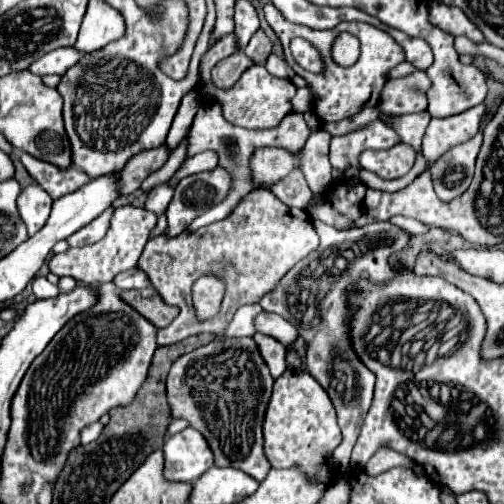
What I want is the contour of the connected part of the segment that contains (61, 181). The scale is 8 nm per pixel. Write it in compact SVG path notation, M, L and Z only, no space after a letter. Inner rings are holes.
M22 153L20 161L22 161L22 165L26 167L26 171L30 173L30 177L32 177L52 199L58 199L58 197L62 197L62 195L68 195L68 193L76 191L78 187L82 187L82 185L88 183L88 179L90 179L86 173L82 173L82 171L76 169L76 167L70 167L68 171L64 171L64 169L54 167L52 163L34 159L32 155L26 155L26 153Z

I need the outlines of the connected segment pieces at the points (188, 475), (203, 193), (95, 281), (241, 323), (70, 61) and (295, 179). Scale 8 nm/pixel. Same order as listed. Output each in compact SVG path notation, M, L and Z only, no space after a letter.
M188 427L164 443L164 475L170 481L196 483L210 467L214 467L214 453L202 433Z
M220 165L214 171L184 177L178 183L176 193L166 209L168 217L166 233L170 237L182 233L198 215L206 213L212 205L222 203L222 199L226 199L230 191L232 191L230 171L226 171Z
M120 205L114 209L114 215L110 219L110 229L104 239L100 239L94 245L86 247L74 247L68 249L66 253L54 255L50 259L50 271L58 277L62 275L72 275L76 281L82 285L100 285L112 281L118 273L134 269L138 265L138 255L142 255L142 249L156 227L158 217L146 211L144 207L134 207L134 205Z
M242 305L232 323L230 323L230 335L236 335L236 337L246 337L246 335L254 335L256 333L256 327L254 327L254 319L262 313L262 309L258 305Z
M58 47L54 51L48 51L46 55L42 55L40 59L36 59L30 65L30 71L34 75L64 75L74 63L78 63L84 57L82 51L78 51L76 47Z
M294 171L290 173L284 181L268 187L282 203L286 205L292 205L292 207L300 207L300 209L306 209L308 203L312 201L312 191L310 187L306 185L302 173Z

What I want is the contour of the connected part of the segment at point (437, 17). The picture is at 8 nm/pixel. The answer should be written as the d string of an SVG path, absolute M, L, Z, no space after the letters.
M432 1L432 5L430 5L430 21L436 27L450 33L450 35L466 35L476 43L484 41L484 35L480 33L480 29L464 15L464 11L460 7L454 7L454 5L448 7L444 3Z

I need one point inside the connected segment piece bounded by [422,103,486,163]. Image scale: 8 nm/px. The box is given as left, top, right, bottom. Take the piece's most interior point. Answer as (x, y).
(442, 134)

